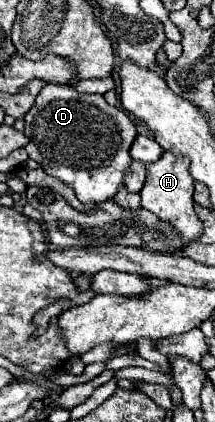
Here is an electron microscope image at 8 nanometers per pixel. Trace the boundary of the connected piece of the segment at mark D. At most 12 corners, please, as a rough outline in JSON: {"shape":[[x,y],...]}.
{"shape":[[45,85],[27,155],[81,203],[117,195],[137,137],[103,95]]}

